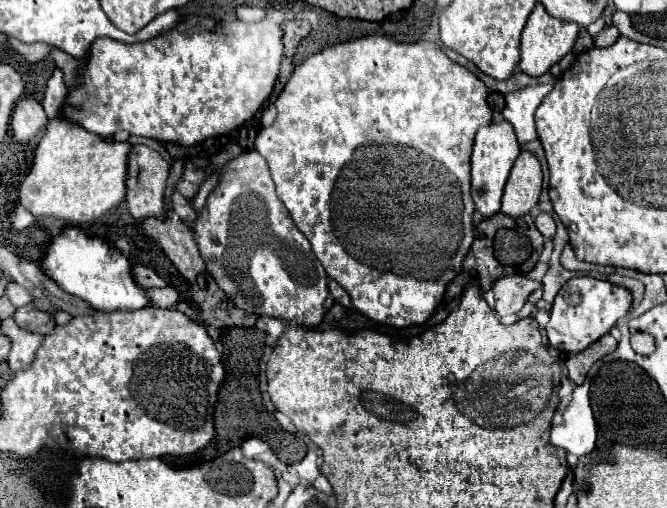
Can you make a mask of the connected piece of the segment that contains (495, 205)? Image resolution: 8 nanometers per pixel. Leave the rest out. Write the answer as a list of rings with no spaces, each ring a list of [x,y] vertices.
[[[492,119],[488,125],[482,125],[476,133],[474,139],[474,149],[472,149],[472,199],[476,205],[476,211],[480,211],[484,217],[494,215],[500,211],[500,197],[504,183],[510,175],[510,169],[520,155],[520,145],[516,141],[516,135],[512,133],[512,125],[504,119]]]

